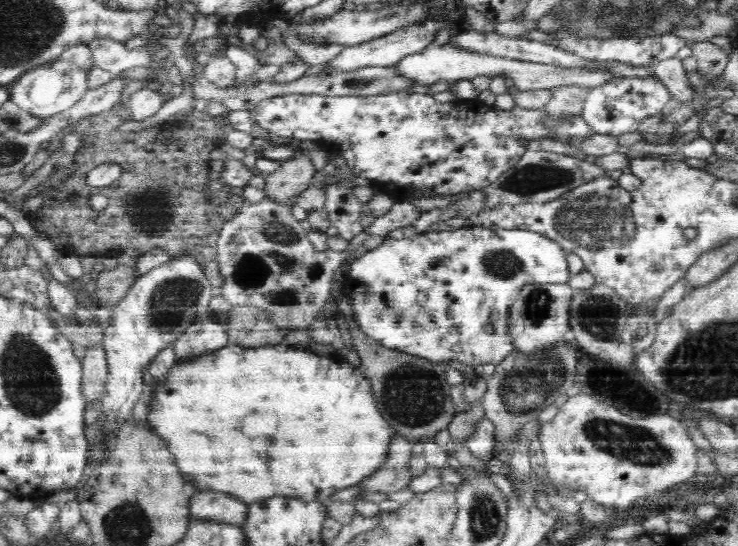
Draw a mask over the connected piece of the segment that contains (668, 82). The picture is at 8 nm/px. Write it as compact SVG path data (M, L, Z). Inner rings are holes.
M676 57L661 60L653 66L653 69L673 98L678 100L691 100L693 98L692 92L686 87L687 73L682 65L682 60Z

